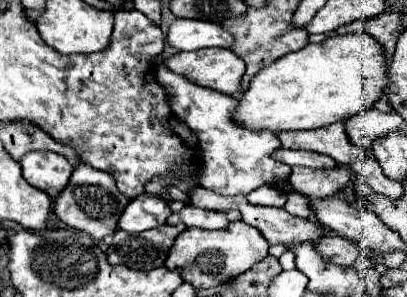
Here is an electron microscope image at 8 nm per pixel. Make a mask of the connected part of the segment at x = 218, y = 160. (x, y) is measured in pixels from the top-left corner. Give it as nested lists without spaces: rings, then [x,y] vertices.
[[[163,64],[157,66],[157,80],[167,86],[167,94],[171,98],[171,108],[179,118],[197,134],[199,148],[203,152],[203,176],[199,184],[207,190],[213,190],[223,196],[249,194],[251,190],[271,184],[271,182],[287,182],[291,168],[287,164],[275,162],[271,154],[281,148],[281,142],[269,130],[247,130],[233,120],[233,112],[239,106],[235,96],[211,92],[207,88],[195,86],[187,78],[173,74]]]

